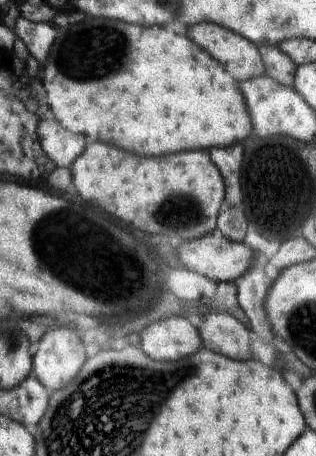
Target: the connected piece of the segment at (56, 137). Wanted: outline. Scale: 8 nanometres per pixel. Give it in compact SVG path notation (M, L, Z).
M52 115L38 125L38 139L44 153L61 168L70 168L71 163L86 149L88 139L82 134L68 131Z

